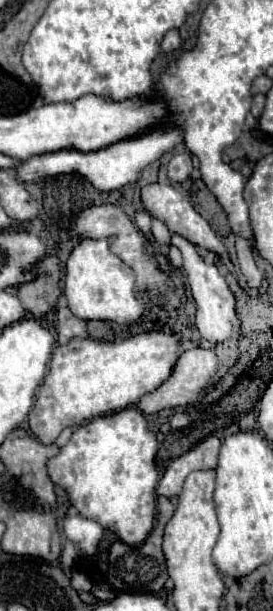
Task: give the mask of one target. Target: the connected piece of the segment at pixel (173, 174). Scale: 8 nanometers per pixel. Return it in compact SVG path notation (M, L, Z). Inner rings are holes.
M176 154L172 156L170 164L168 164L168 178L172 182L184 182L190 178L190 172L192 172L192 158L190 154Z

